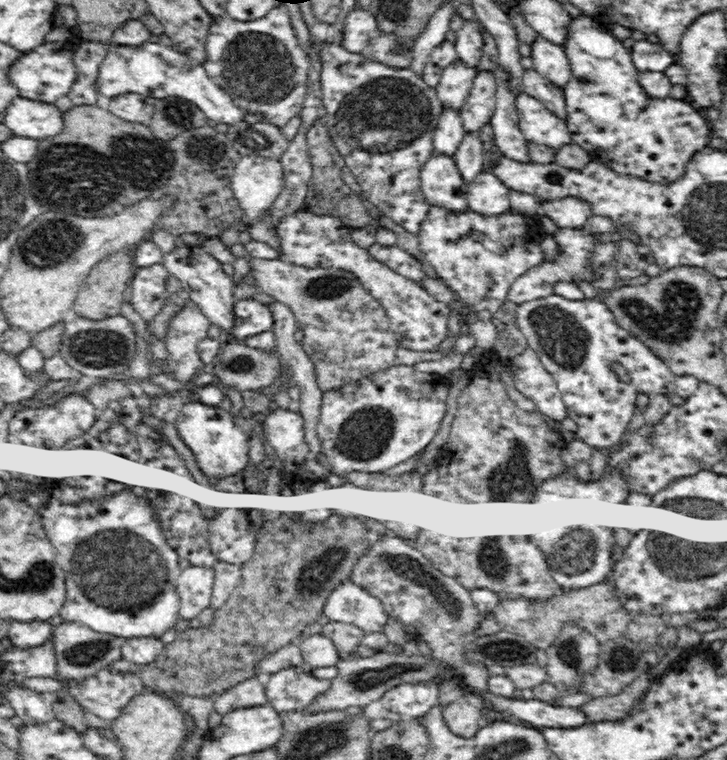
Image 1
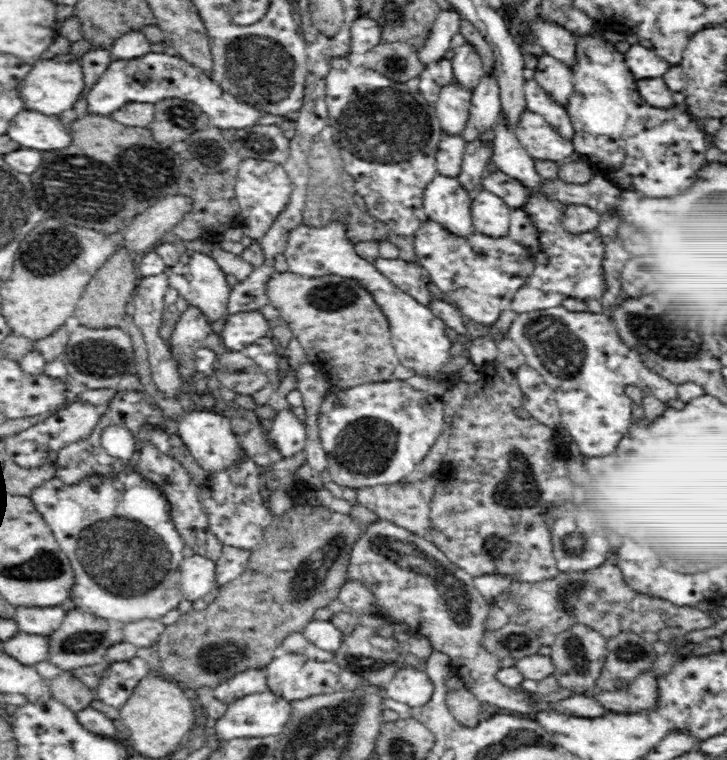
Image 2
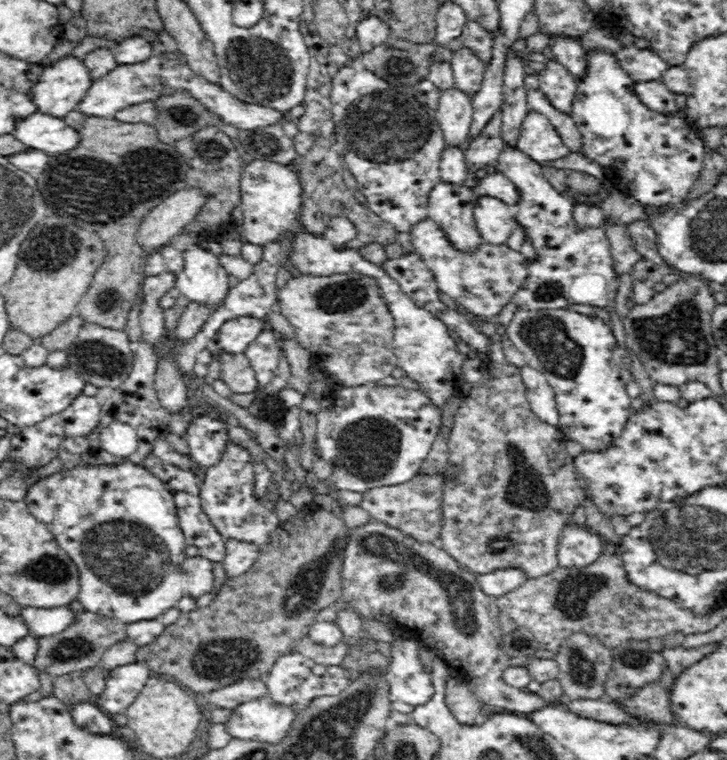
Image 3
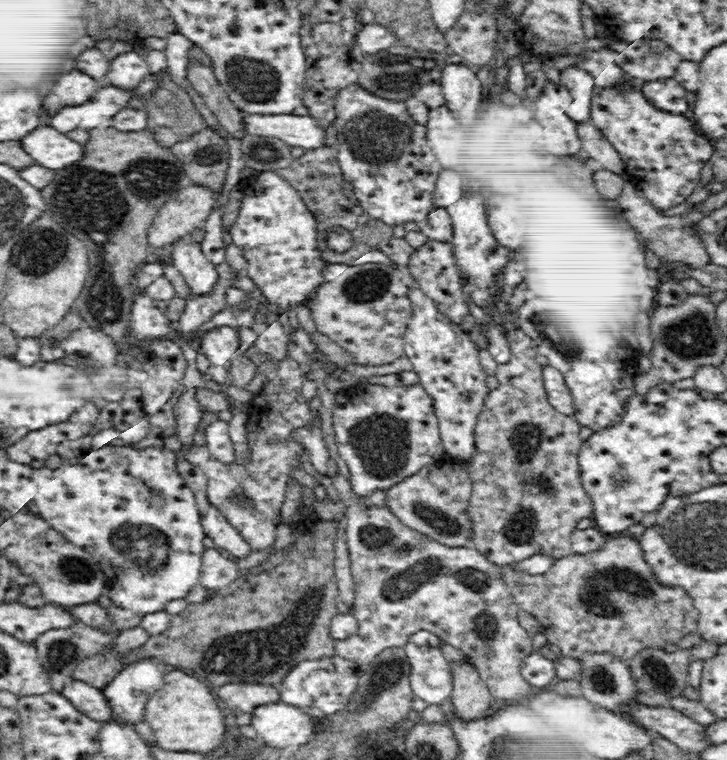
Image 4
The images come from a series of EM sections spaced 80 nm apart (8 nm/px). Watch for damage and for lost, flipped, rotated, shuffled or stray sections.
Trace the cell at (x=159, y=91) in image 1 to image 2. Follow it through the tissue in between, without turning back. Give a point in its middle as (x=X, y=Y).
(x=155, y=77)

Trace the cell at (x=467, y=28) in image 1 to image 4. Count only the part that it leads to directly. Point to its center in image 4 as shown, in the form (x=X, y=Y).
(x=461, y=87)

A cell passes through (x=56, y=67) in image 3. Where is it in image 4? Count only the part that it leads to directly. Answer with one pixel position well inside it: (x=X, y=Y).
(x=73, y=88)

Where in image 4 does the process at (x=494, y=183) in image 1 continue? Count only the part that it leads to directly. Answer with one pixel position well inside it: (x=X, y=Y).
(x=507, y=217)

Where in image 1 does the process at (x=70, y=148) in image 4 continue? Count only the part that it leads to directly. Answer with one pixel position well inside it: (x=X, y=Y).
(x=28, y=118)

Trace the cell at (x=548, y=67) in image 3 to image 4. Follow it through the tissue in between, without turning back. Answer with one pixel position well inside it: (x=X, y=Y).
(x=554, y=109)

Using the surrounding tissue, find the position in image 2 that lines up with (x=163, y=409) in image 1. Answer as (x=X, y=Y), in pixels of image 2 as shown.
(x=162, y=416)

